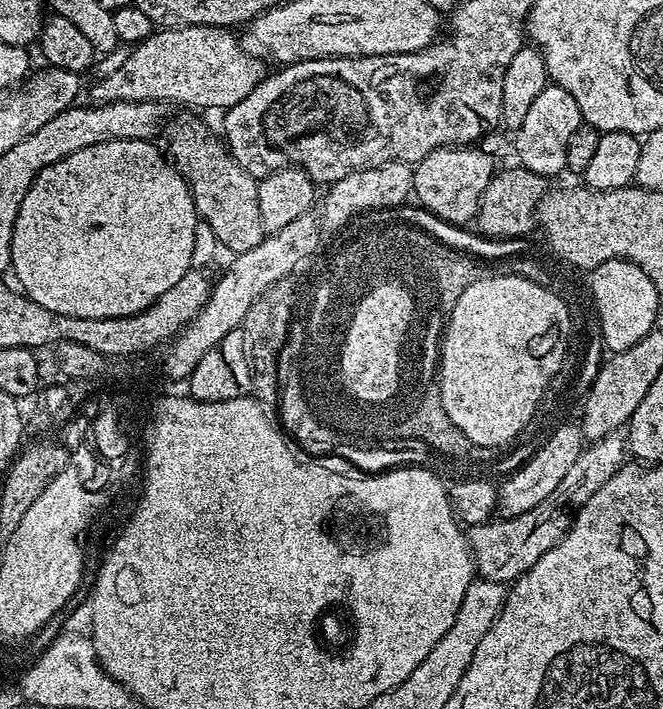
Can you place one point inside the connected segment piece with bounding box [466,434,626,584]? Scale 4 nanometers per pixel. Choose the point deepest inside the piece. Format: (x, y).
(504, 548)

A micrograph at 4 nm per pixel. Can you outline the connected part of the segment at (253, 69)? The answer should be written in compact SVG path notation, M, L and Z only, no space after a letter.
M205 24L189 28L166 28L153 31L142 43L135 45L133 54L113 75L102 80L97 79L92 89L87 89L86 96L92 104L109 104L125 100L126 102L150 102L155 100L165 105L185 104L188 108L220 108L227 110L234 107L254 86L264 80L265 61L253 55L235 36L235 31L226 28L211 28Z

